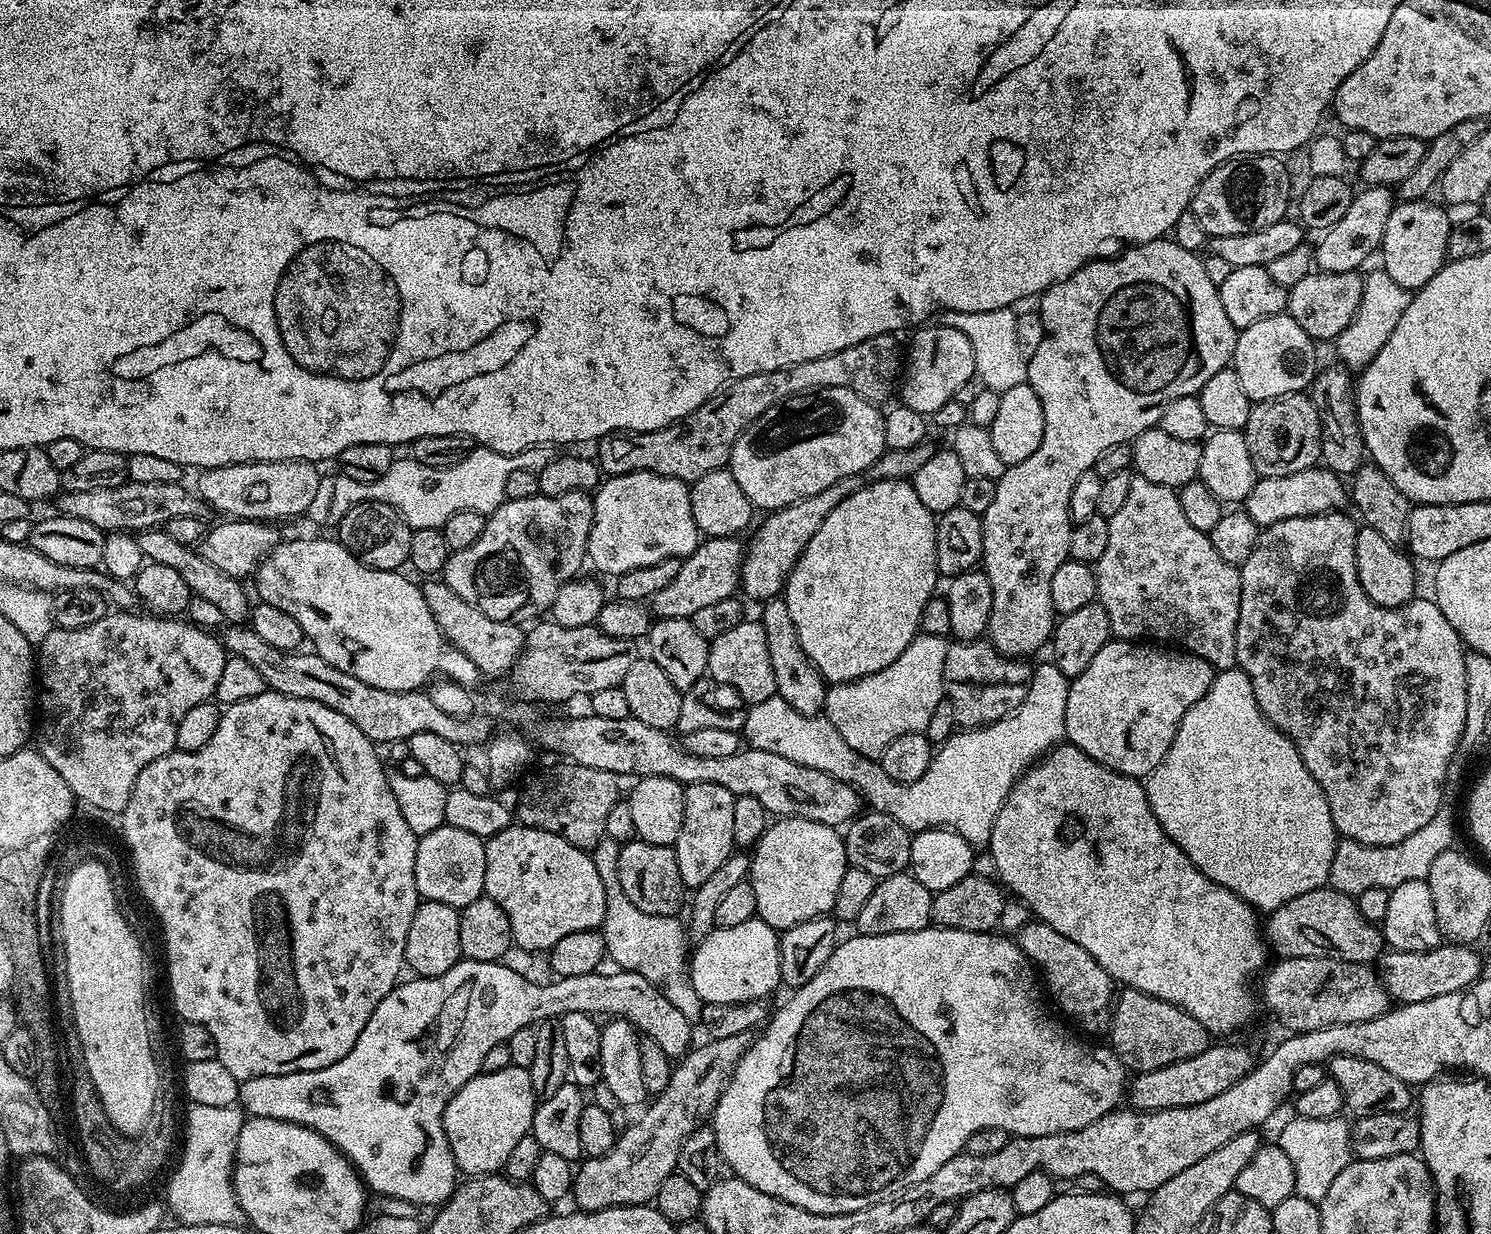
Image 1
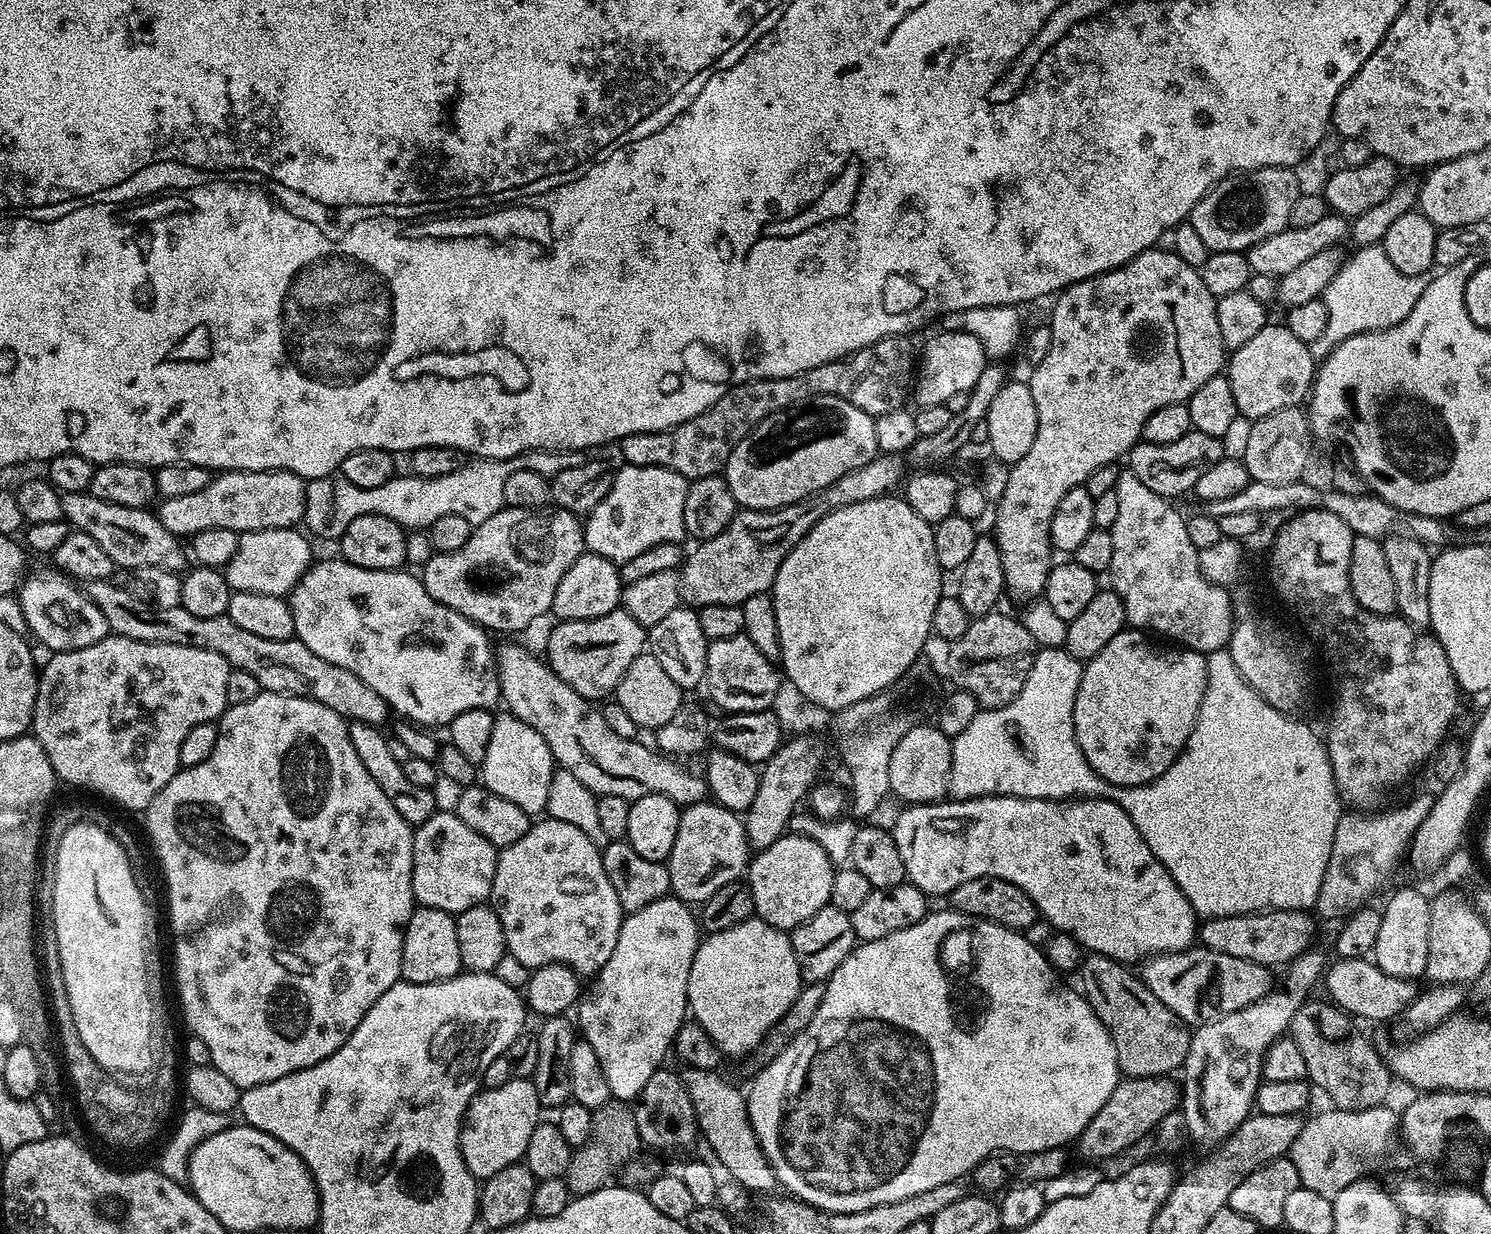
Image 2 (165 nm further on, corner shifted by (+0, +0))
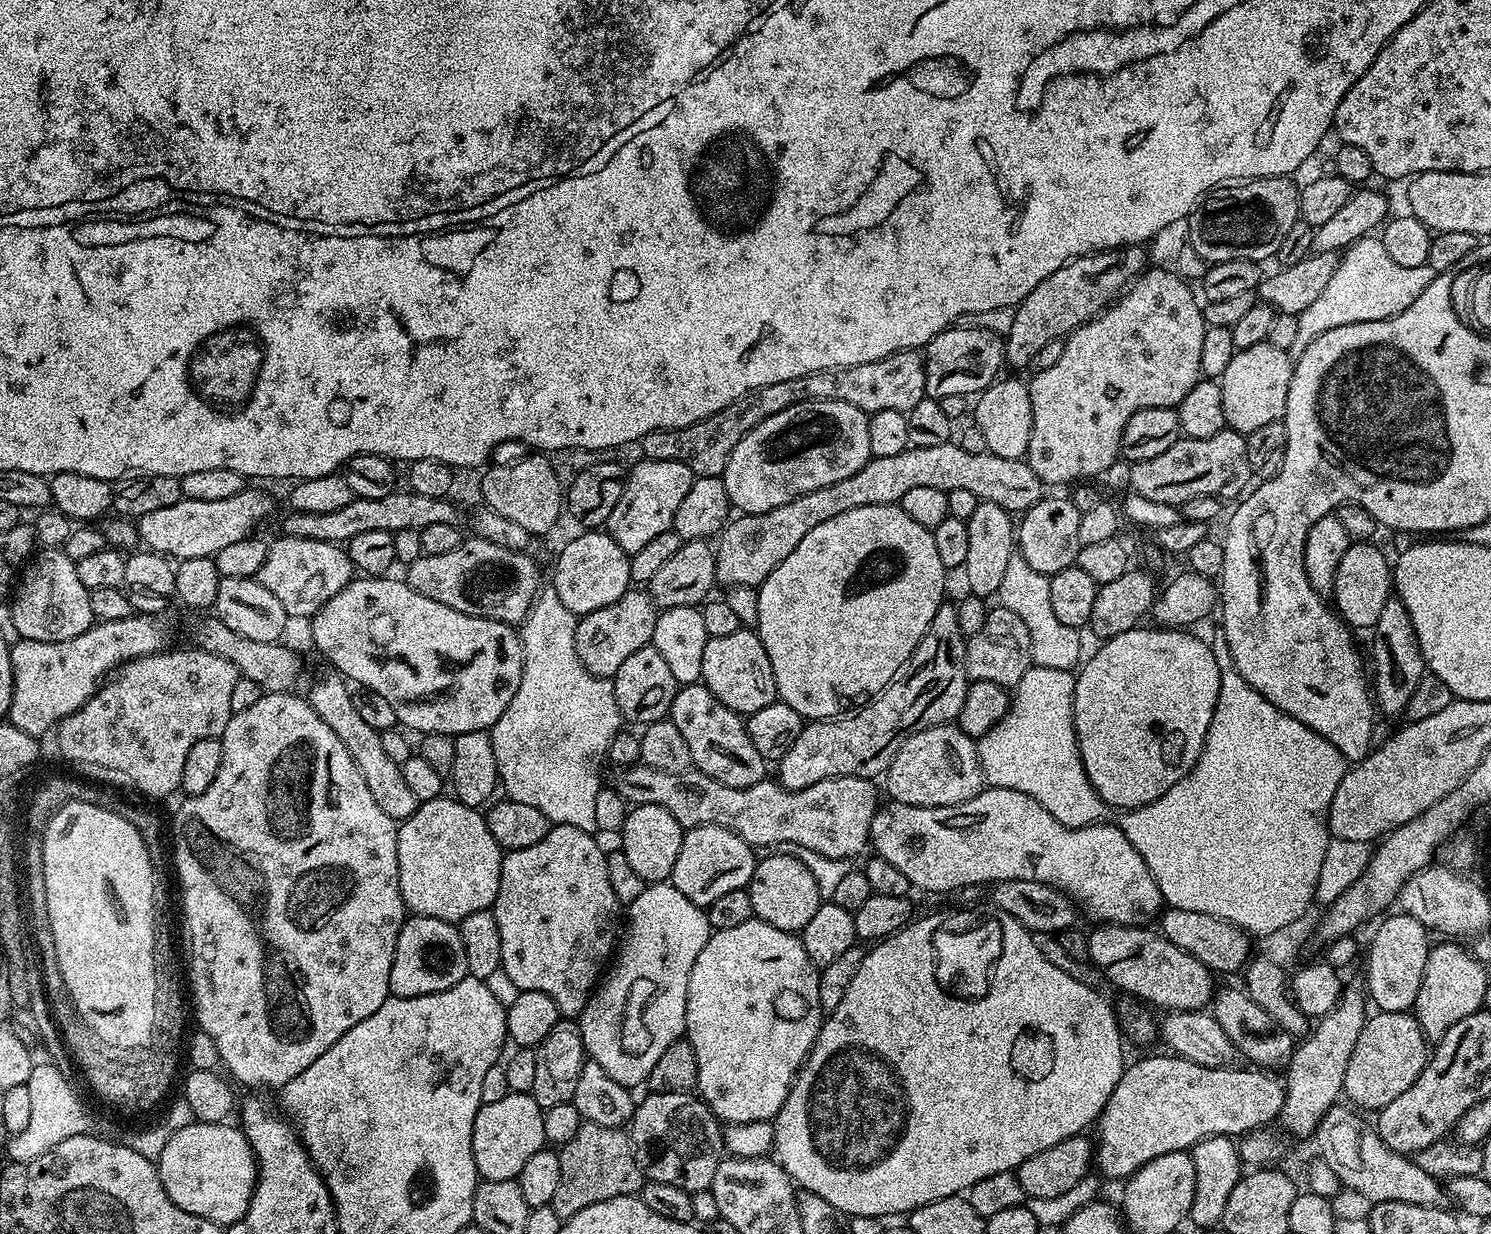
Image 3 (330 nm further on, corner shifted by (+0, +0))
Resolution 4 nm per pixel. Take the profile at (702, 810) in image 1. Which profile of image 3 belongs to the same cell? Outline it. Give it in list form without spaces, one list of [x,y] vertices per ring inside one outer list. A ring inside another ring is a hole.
[[[707,824],[690,828],[682,838],[682,850],[678,850],[670,882],[675,888],[682,890],[682,894],[686,894],[690,902],[706,906],[729,890],[747,888],[752,881],[757,859],[752,845],[722,826]]]

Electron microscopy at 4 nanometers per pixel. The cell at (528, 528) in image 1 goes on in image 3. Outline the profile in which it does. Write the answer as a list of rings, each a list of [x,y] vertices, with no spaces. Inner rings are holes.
[[[461,539],[458,550],[446,554],[420,556],[407,565],[407,584],[418,590],[418,594],[426,594],[426,598],[434,598],[434,602],[442,602],[442,606],[450,606],[462,614],[513,626],[523,624],[542,588],[539,566],[527,556],[527,551],[475,539]]]

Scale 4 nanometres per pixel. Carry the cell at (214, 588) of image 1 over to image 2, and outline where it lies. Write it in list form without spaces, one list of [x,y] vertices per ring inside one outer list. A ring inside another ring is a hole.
[[[65,492],[61,495],[60,505],[64,519],[75,531],[82,534],[90,534],[102,550],[106,550],[107,556],[112,560],[113,565],[120,570],[131,570],[142,566],[158,566],[162,570],[180,574],[189,567],[190,556],[181,541],[166,526],[162,526],[159,515],[148,508],[131,508],[130,506],[114,506],[114,502],[102,502],[102,498],[94,498],[88,492]]]

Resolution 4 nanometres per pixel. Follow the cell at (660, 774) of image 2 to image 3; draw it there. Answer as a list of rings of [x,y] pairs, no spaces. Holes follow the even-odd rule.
[[[643,762],[621,772],[624,773],[614,781],[614,787],[629,805],[662,806],[662,810],[674,814],[685,830],[707,824],[722,826],[756,850],[771,844],[796,843],[826,858],[852,860],[864,847],[869,847],[872,820],[878,807],[876,788],[872,785],[875,783],[866,776],[826,778],[792,792],[771,778],[759,780],[754,786],[731,788],[695,770],[667,772]]]

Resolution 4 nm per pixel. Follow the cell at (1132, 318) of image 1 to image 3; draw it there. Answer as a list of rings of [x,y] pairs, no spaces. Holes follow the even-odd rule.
[[[1149,267],[1141,272],[1119,300],[1109,304],[1100,315],[1074,329],[1064,340],[1062,358],[1058,358],[1058,362],[1054,362],[1054,366],[1039,369],[1035,373],[1037,376],[1028,384],[1030,406],[1034,414],[1034,426],[1030,434],[1030,446],[1028,447],[1026,461],[1046,486],[1052,486],[1052,484],[1072,486],[1077,482],[1088,482],[1096,478],[1092,476],[1103,477],[1109,466],[1120,456],[1122,430],[1126,430],[1126,422],[1130,422],[1130,418],[1134,414],[1138,414],[1138,410],[1146,410],[1150,406],[1176,408],[1182,402],[1182,398],[1186,398],[1186,394],[1190,394],[1192,387],[1202,379],[1200,363],[1202,362],[1202,338],[1206,325],[1201,301],[1198,296],[1198,301],[1196,301],[1195,294],[1188,289],[1191,288],[1189,281],[1177,276],[1175,271],[1168,269],[1167,272],[1164,268],[1151,268]]]

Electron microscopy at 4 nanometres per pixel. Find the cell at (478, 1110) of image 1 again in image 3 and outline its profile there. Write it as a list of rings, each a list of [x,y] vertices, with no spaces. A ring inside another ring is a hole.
[[[509,1092],[506,1098],[499,1102],[481,1104],[478,1114],[474,1118],[472,1131],[472,1149],[476,1174],[480,1180],[514,1180],[519,1177],[522,1166],[533,1154],[545,1147],[546,1141],[542,1130],[544,1109],[527,1092]]]

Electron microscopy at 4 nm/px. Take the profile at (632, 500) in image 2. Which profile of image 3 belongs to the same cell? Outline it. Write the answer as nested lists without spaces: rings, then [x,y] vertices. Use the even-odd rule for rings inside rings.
[[[643,458],[637,460],[633,468],[627,469],[622,498],[618,498],[618,506],[610,510],[606,525],[608,535],[629,554],[642,550],[642,546],[647,546],[657,534],[671,529],[678,505],[682,498],[686,498],[694,479],[692,468],[682,462],[658,462]]]

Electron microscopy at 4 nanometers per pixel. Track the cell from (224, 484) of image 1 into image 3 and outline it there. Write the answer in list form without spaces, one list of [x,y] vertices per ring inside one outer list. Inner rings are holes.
[[[246,486],[234,498],[226,498],[226,502],[194,502],[181,499],[174,506],[162,506],[162,510],[153,510],[150,514],[142,514],[135,521],[138,540],[149,552],[159,552],[173,561],[179,562],[186,558],[215,558],[218,550],[230,546],[230,542],[238,542],[242,538],[253,535],[256,527],[272,512],[272,500],[264,492],[252,486]]]

